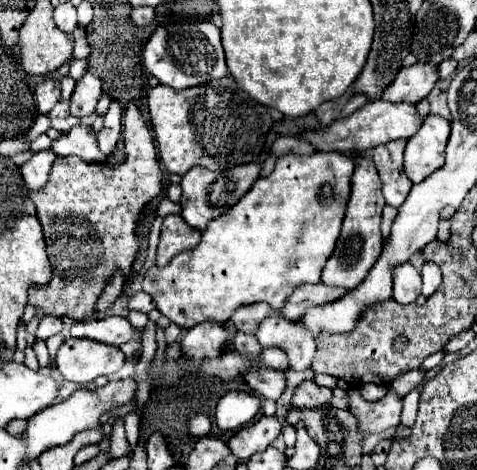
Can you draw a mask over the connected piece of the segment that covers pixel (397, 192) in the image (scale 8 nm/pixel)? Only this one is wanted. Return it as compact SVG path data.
M389 141L385 145L379 145L371 151L371 159L375 161L381 183L383 183L383 197L387 205L399 209L403 201L407 199L407 193L411 191L413 183L407 179L403 171L403 149L407 141Z

